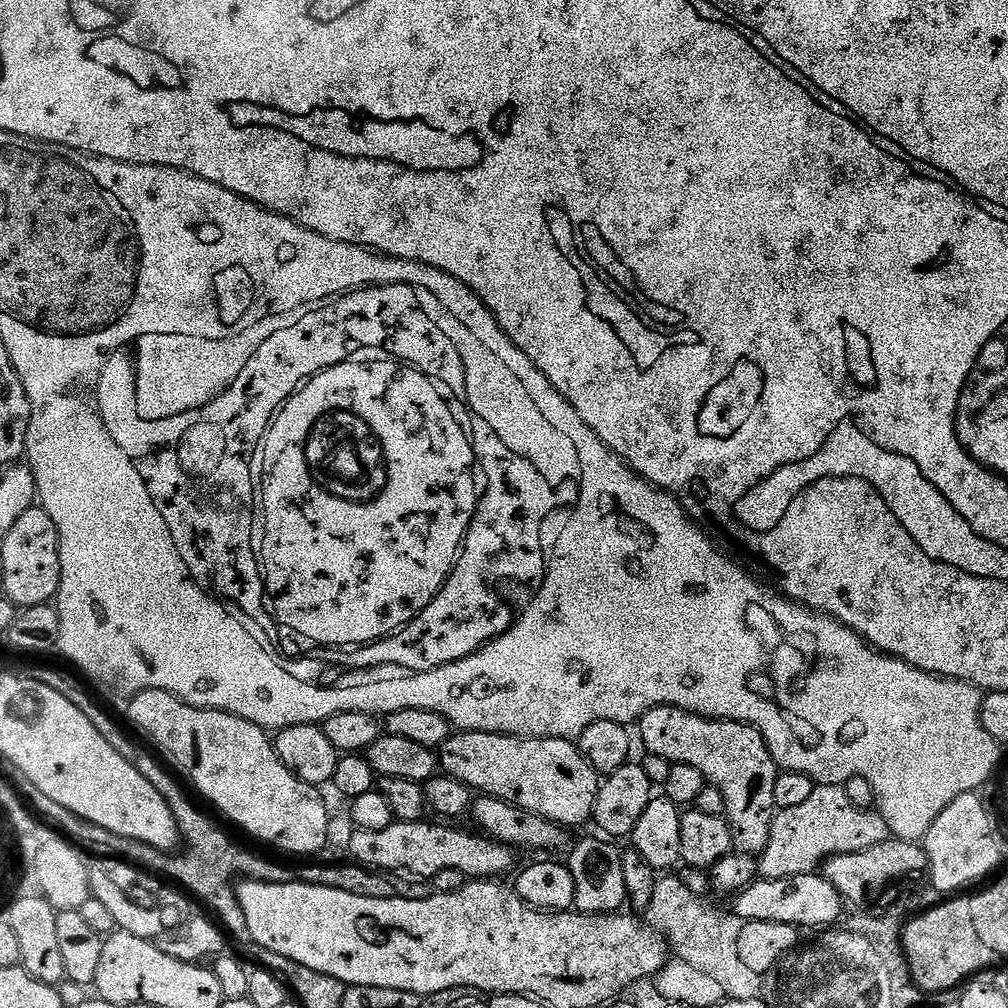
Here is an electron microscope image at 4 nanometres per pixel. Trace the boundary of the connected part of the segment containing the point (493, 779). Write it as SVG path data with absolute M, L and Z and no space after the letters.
M460 730L449 736L447 740L439 745L438 764L447 775L453 776L455 780L461 780L477 793L486 796L497 796L506 802L510 802L514 806L525 808L527 812L533 812L534 815L546 818L550 822L561 826L569 826L568 824L584 824L587 820L589 823L589 821L593 819L596 811L596 799L600 793L600 785L602 783L601 773L596 772L594 766L590 766L590 762L580 752L579 747L567 738L562 740L554 740L551 738L525 738L523 736L504 736L500 732L469 732L467 730Z

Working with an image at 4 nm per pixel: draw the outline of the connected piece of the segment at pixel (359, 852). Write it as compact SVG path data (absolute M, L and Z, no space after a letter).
M427 819L401 820L393 822L386 830L362 830L356 828L353 836L348 840L348 852L353 861L366 868L379 870L385 874L407 874L412 878L431 878L442 870L453 868L462 870L466 878L500 878L503 872L511 866L512 860L508 857L509 845L498 840L485 838L483 835L471 836L460 828L451 828L451 823L436 822L440 824L428 824Z

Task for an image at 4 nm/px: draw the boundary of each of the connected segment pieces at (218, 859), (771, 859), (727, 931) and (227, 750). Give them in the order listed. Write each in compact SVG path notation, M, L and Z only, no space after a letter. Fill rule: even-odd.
M38 790L38 794L32 794L27 803L31 807L36 807L46 819L53 820L62 831L69 832L64 834L71 837L85 853L93 852L91 855L96 858L123 858L153 874L163 874L169 881L179 885L185 893L193 892L198 899L205 900L217 912L215 915L219 923L229 933L232 931L234 935L242 938L248 936L248 923L246 914L242 914L242 906L236 897L234 880L232 884L232 875L235 872L241 872L239 874L241 877L267 880L271 884L298 884L302 881L324 883L324 876L309 876L305 880L305 870L301 863L283 864L280 860L267 860L256 852L247 852L246 849L239 848L218 825L209 821L209 817L204 812L199 816L180 816L176 819L183 843L185 845L188 843L188 853L185 856L176 856L177 854L161 852L160 849L146 842L131 840L110 830L102 830L102 826L94 826L94 822L86 822L86 818L78 818L78 814L66 810L66 806L58 806L58 802L50 802L50 798L42 794L42 790Z
M816 784L810 798L789 809L779 809L772 818L768 845L758 856L758 872L763 879L781 880L816 872L827 858L870 850L890 838L882 814L872 808L859 808L850 802L838 784Z
M666 874L657 879L654 898L650 908L644 914L645 920L657 932L664 933L665 940L672 947L677 959L686 961L688 965L693 966L696 970L705 971L706 974L713 974L714 977L718 978L718 982L721 983L724 992L730 994L731 999L740 1000L743 997L759 997L763 993L760 991L764 988L765 977L758 970L752 969L742 959L741 951L738 949L738 941L742 936L742 926L745 921L735 911L728 910L728 913L725 913L722 910L712 910L704 906L701 901L703 899L697 893L690 890L683 879L672 875L674 874Z
M148 688L137 692L128 704L128 720L144 736L149 736L190 779L196 788L216 808L221 808L240 828L252 836L293 852L293 857L308 856L320 852L328 840L328 808L320 797L319 787L302 782L278 758L269 733L229 712L218 712L214 708L195 708L183 704L170 692Z

